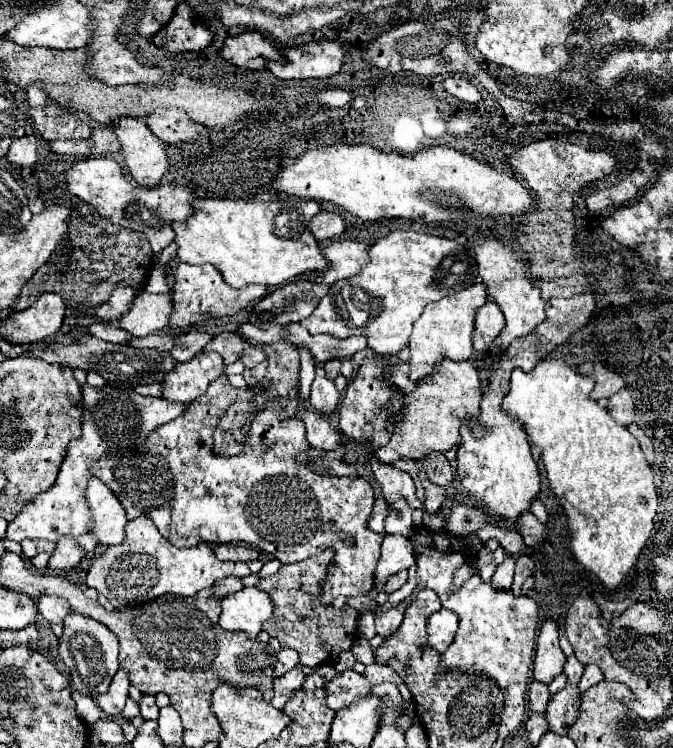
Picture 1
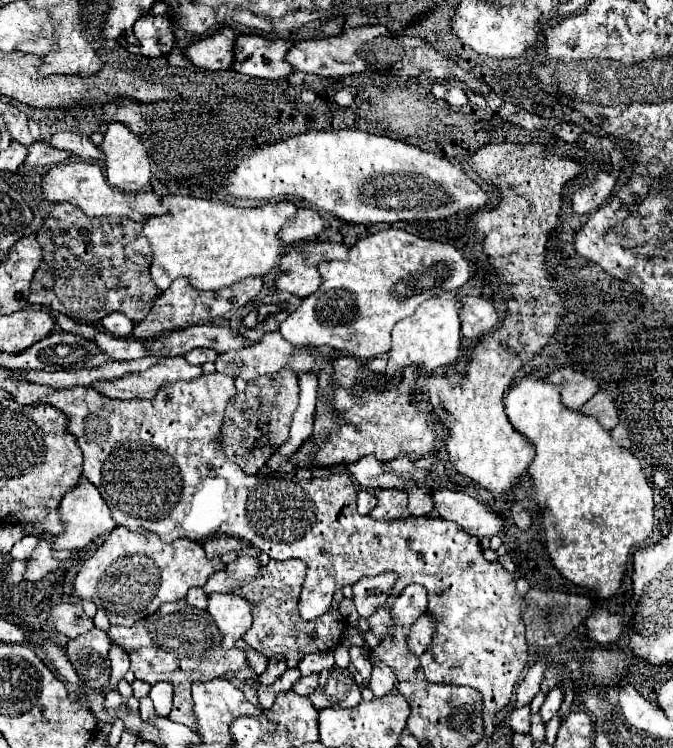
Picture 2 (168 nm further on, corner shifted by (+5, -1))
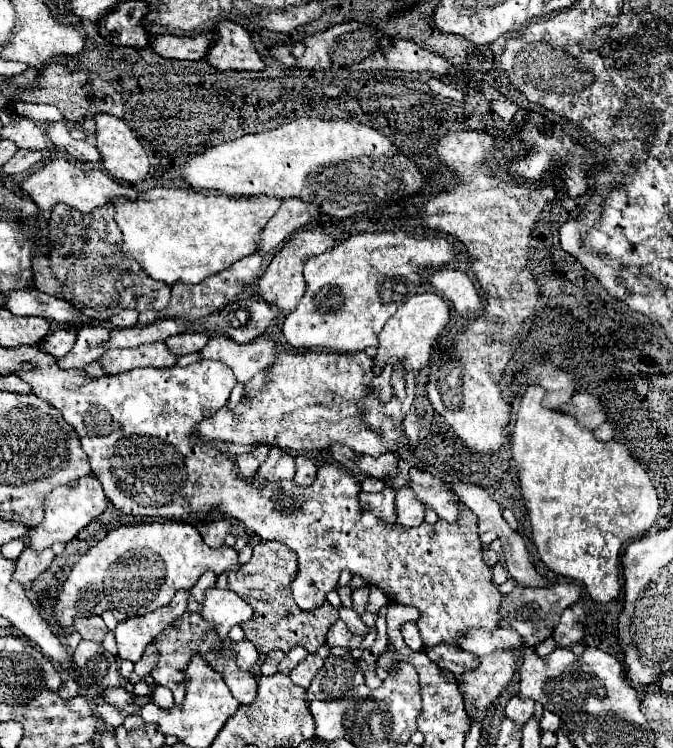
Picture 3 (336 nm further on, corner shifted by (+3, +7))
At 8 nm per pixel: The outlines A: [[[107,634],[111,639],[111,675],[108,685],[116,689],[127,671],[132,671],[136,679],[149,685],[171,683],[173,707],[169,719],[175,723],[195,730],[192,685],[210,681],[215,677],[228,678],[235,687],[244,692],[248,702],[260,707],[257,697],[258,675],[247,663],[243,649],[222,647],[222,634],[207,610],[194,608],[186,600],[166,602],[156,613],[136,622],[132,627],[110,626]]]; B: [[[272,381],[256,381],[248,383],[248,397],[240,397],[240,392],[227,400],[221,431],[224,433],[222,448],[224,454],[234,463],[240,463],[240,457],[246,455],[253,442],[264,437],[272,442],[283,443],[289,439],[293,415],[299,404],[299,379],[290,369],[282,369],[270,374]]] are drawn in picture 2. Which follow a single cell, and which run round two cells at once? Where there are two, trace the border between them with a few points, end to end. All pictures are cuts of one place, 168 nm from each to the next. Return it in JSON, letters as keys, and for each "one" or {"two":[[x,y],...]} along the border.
{"A":{"two":[[111,642],[116,642],[127,653],[130,663],[129,670]]},"B":"one"}

